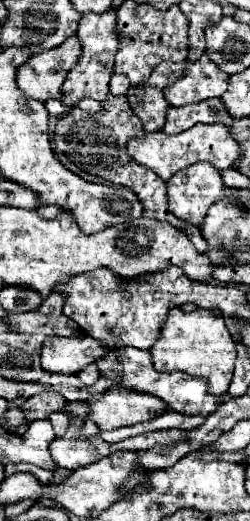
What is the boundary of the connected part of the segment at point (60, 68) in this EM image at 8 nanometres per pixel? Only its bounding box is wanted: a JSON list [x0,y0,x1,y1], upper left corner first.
[16,38,78,102]

